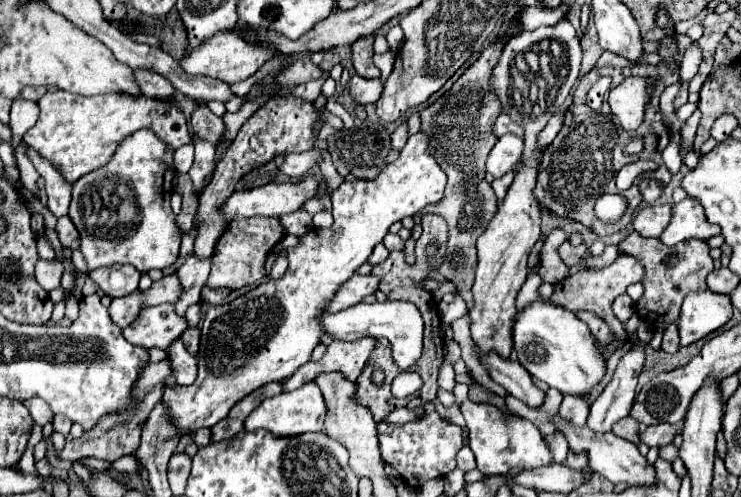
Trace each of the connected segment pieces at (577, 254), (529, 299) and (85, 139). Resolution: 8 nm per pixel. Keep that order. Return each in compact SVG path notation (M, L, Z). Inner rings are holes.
M564 241L564 243L560 245L560 257L562 257L562 261L564 261L568 267L578 267L578 265L584 263L584 261L582 261L584 253L580 251L580 245L574 247L574 245L570 245L568 241Z
M534 273L528 275L528 279L526 279L526 283L522 285L522 289L520 289L520 293L518 293L518 299L516 299L518 311L522 311L526 305L530 305L530 303L534 303L534 301L548 301L548 299L540 299L540 297L538 297L538 287L540 287L540 283L542 283L540 277L536 277Z
M54 91L46 93L38 105L40 119L24 133L24 141L44 159L48 159L60 171L66 183L74 183L82 175L106 165L112 159L118 143L142 127L152 129L162 141L168 143L170 149L192 143L188 123L176 103L170 105L148 97L134 99L122 93L82 97L68 91Z

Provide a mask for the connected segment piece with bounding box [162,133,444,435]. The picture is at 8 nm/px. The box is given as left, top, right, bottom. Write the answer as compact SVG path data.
M416 133L408 137L406 147L400 151L400 157L390 163L376 179L362 181L362 179L346 179L336 193L332 193L332 217L334 223L330 229L312 229L310 233L300 237L300 245L288 249L290 267L286 275L278 281L264 281L254 289L238 295L230 303L212 305L206 311L202 337L200 337L200 351L198 359L198 377L188 387L164 387L162 403L168 403L168 417L176 423L180 435L194 433L200 427L212 427L222 421L228 411L248 393L256 391L258 387L284 381L292 375L300 365L310 361L318 339L324 335L324 329L318 317L324 313L324 305L334 297L336 289L348 281L356 269L366 263L372 249L382 243L392 223L402 221L404 217L414 217L420 209L430 203L438 203L444 195L444 171L438 167L436 159L430 155L428 139L424 133Z

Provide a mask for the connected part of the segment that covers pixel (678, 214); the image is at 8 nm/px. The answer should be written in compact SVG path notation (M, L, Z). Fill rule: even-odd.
M686 197L682 203L672 207L672 223L660 235L660 241L668 247L674 247L686 239L710 239L712 235L720 235L720 227L708 223L704 209L698 201Z

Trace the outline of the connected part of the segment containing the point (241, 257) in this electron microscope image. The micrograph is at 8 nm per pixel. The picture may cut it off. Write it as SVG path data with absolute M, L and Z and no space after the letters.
M236 217L228 223L222 235L222 247L216 245L212 255L212 269L206 284L212 289L226 287L230 291L242 289L246 285L258 283L266 277L266 257L274 249L274 245L286 235L280 217Z

